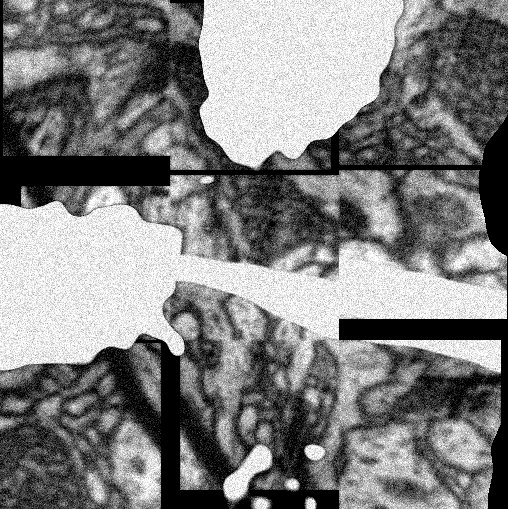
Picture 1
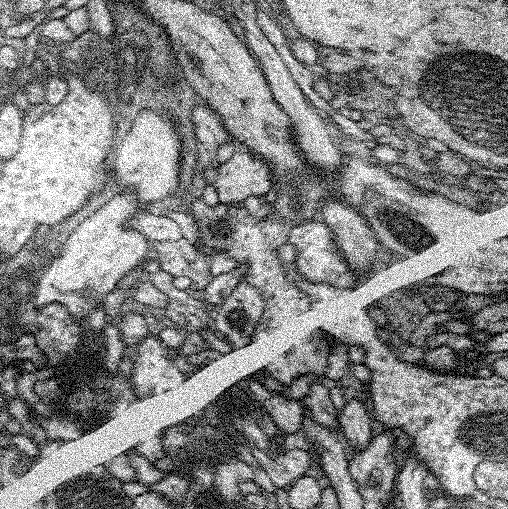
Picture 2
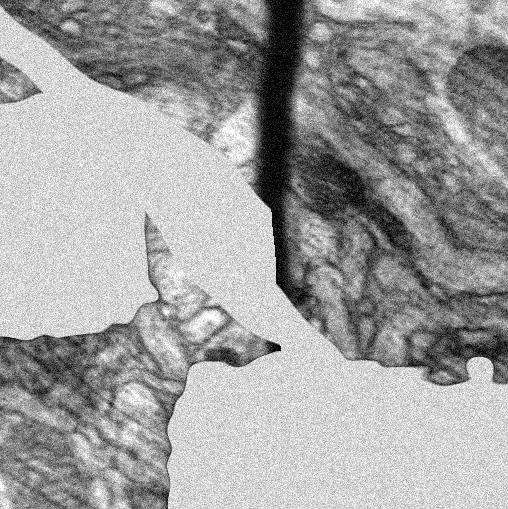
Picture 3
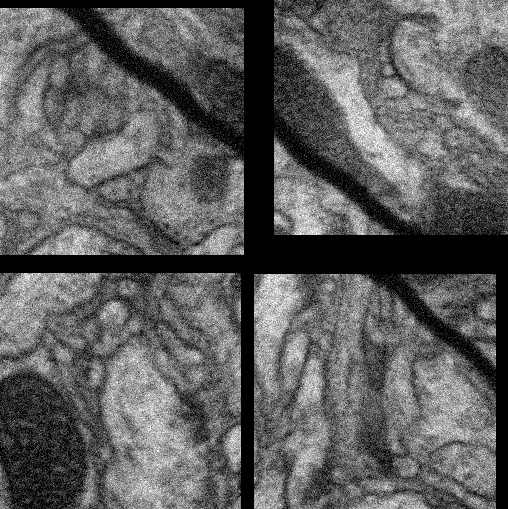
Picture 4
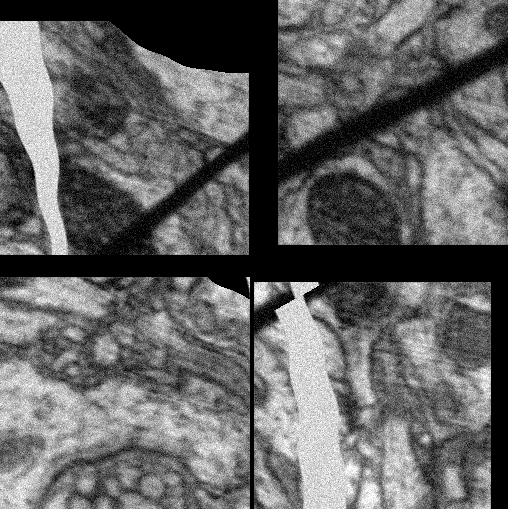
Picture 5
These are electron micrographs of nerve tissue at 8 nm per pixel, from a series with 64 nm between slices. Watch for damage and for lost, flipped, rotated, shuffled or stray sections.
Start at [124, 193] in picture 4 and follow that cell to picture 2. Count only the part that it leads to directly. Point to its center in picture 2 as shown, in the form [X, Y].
[153, 227]

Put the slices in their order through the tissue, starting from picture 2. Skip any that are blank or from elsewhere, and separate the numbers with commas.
2, 3, 1, 4, 5

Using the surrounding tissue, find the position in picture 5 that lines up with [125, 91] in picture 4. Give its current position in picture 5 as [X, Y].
[167, 492]

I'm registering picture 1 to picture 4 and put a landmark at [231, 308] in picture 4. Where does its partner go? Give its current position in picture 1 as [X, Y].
[199, 373]

